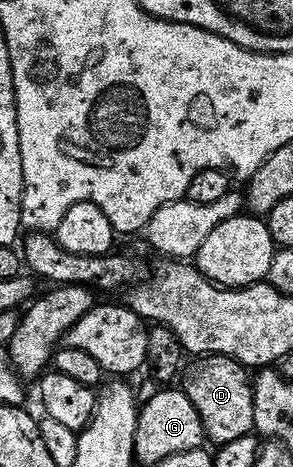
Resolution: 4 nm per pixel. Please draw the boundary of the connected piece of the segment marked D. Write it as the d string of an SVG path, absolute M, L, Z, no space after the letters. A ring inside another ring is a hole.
M209 356L196 359L183 374L182 391L194 404L201 416L204 437L220 448L239 438L252 435L255 429L256 410L253 380L242 364L228 356Z

